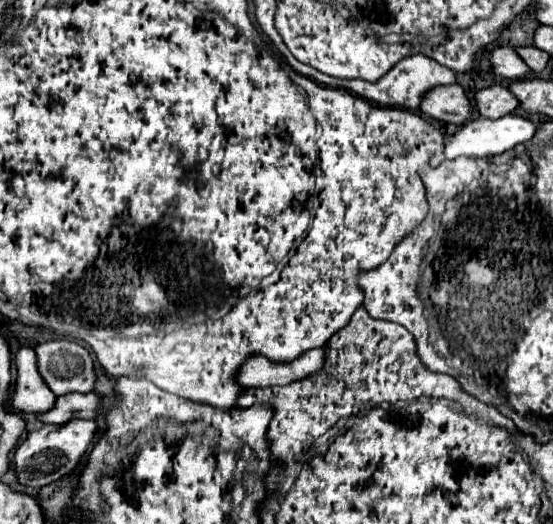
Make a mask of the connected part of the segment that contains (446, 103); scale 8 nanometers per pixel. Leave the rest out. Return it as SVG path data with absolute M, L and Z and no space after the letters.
M454 83L448 87L436 87L428 91L420 105L420 111L442 123L452 123L462 127L462 123L472 119L474 107L466 91L458 83Z

